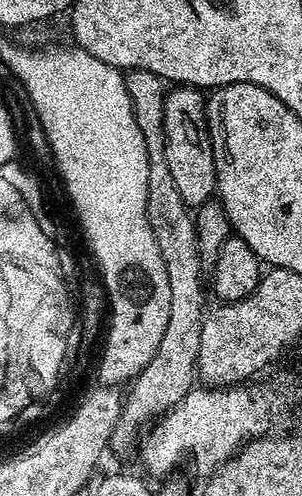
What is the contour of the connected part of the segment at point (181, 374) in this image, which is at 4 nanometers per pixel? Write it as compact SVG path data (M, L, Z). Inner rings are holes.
M132 69L125 74L125 78L128 99L132 103L132 115L136 115L136 123L140 127L140 135L144 135L144 147L148 151L146 218L160 247L164 271L168 271L170 302L168 327L164 327L164 339L160 339L156 355L148 359L148 367L144 367L144 371L140 371L129 386L130 397L128 393L120 411L120 419L110 436L109 448L115 449L118 453L128 452L133 445L135 448L148 422L159 415L169 413L189 395L191 389L195 388L200 355L200 331L204 316L204 306L198 301L198 296L204 292L204 270L200 263L200 251L196 247L192 209L184 203L184 199L180 199L180 191L176 187L176 182L172 180L172 171L168 171L164 139L164 103L167 90L162 78L152 71Z

